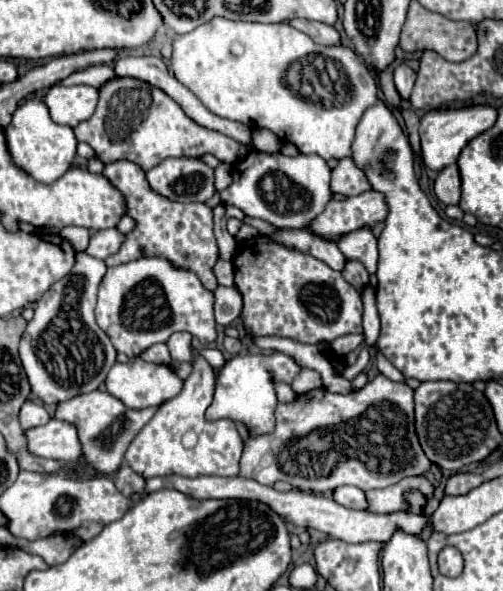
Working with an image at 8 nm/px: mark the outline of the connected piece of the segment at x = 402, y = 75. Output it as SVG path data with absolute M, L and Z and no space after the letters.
M401 63L399 67L395 67L395 85L397 85L397 91L401 93L401 97L407 101L409 95L411 95L411 89L413 89L413 83L415 83L415 71Z

